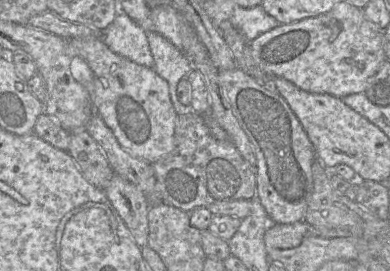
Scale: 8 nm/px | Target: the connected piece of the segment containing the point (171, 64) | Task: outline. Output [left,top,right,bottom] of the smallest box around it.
[147,32,194,114]

